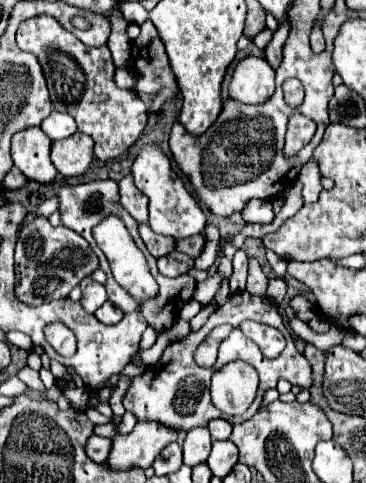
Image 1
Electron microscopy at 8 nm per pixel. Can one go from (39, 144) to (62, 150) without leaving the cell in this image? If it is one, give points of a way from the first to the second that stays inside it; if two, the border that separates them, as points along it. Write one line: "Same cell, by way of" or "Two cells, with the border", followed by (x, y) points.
Two cells, with the border (52, 142), (50, 158), (53, 162), (53, 165), (55, 166), (55, 169), (57, 169), (58, 171), (59, 177)

